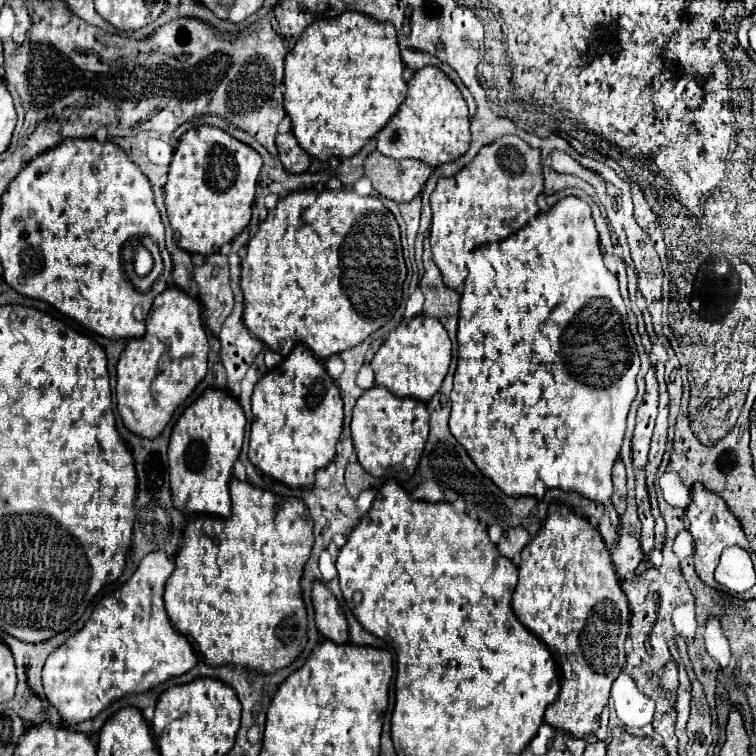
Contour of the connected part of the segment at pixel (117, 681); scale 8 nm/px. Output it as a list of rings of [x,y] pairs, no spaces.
[[[165,552],[145,556],[135,574],[95,606],[85,626],[49,654],[43,668],[43,690],[65,722],[77,724],[95,718],[123,694],[147,692],[197,664],[191,644],[169,624],[163,608],[165,580],[173,568],[175,564]]]

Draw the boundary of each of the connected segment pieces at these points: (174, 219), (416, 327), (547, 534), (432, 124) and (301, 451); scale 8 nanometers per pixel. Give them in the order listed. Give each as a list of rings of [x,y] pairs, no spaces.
[[[215,126],[189,128],[179,140],[169,166],[169,180],[165,184],[165,206],[177,244],[187,252],[213,254],[219,252],[225,242],[231,242],[251,220],[251,208],[255,202],[255,188],[261,166],[263,162],[259,152],[229,136],[229,132]]]
[[[419,314],[415,318],[403,318],[399,326],[393,332],[389,332],[389,336],[385,338],[385,342],[381,344],[381,348],[371,360],[371,366],[375,370],[375,384],[385,386],[389,392],[393,392],[399,398],[417,398],[423,402],[427,402],[441,388],[441,382],[449,370],[449,364],[451,364],[451,340],[445,328],[441,326],[441,322],[425,314]]]
[[[559,502],[551,504],[545,524],[521,552],[519,582],[513,592],[511,608],[521,624],[525,624],[525,628],[529,628],[539,640],[547,644],[559,668],[561,692],[557,700],[545,710],[545,722],[571,736],[587,738],[599,728],[599,716],[607,704],[611,684],[623,670],[623,644],[629,634],[631,620],[627,596],[621,590],[611,554],[603,544],[597,528],[593,528],[593,524],[585,518],[575,516],[568,506]]]
[[[425,66],[413,74],[413,78],[407,82],[407,88],[409,92],[405,102],[387,122],[387,126],[375,136],[377,150],[395,160],[417,158],[429,166],[439,166],[465,154],[471,142],[467,102],[449,76],[435,66]]]
[[[297,344],[279,366],[271,368],[255,384],[251,402],[251,464],[291,488],[311,486],[315,472],[335,458],[335,444],[343,432],[343,402],[325,366],[309,348]]]

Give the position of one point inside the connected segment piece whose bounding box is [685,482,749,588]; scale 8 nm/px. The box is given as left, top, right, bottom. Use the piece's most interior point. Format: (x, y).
(714, 528)

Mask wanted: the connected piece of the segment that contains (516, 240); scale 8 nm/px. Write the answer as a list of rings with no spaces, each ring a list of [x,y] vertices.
[[[565,196],[557,204],[553,204],[547,212],[537,214],[525,228],[517,230],[513,236],[497,242],[475,248],[469,258],[469,276],[461,290],[461,308],[459,308],[459,360],[455,370],[455,384],[451,390],[451,420],[449,428],[457,442],[467,450],[473,458],[475,466],[483,472],[483,476],[491,478],[505,494],[509,496],[535,496],[541,498],[549,488],[561,488],[569,492],[577,492],[589,500],[597,500],[609,504],[613,482],[611,468],[619,458],[625,420],[629,406],[637,394],[635,376],[639,372],[639,354],[627,324],[627,310],[623,304],[623,296],[619,292],[617,278],[605,268],[603,254],[599,248],[599,234],[591,216],[591,208],[587,202],[577,196]]]

